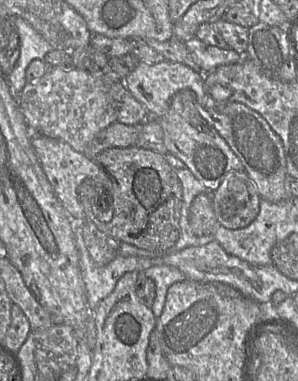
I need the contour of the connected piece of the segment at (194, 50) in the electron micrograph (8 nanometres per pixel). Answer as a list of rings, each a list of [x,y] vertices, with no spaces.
[[[196,37],[187,40],[184,44],[193,55],[202,73],[208,73],[222,65],[238,63],[244,57],[244,55],[238,54],[232,49],[221,49]]]

